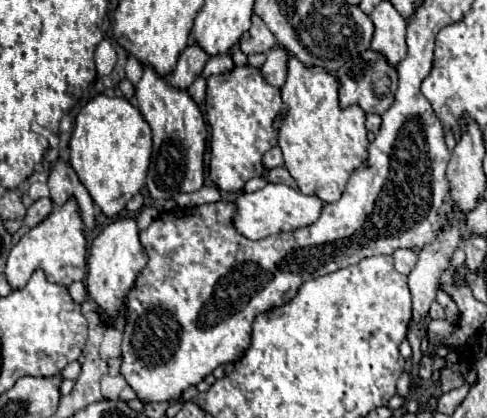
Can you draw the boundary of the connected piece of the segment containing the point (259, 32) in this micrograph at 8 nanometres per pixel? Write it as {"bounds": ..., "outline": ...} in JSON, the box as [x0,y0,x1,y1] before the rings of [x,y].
{"bounds":[241,16,275,54],"outline":[[[253,16],[251,20],[251,38],[249,38],[249,46],[247,48],[241,48],[243,54],[255,54],[255,52],[263,52],[267,54],[275,44],[275,36],[269,32],[269,28],[265,26],[265,22],[259,18],[259,16]]]}

